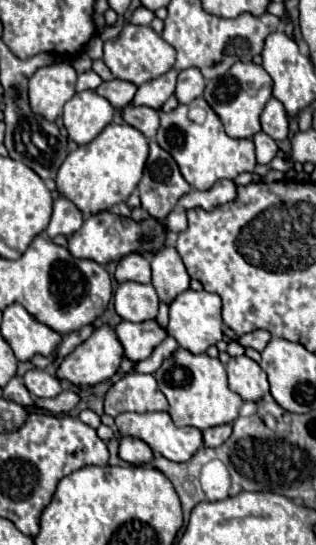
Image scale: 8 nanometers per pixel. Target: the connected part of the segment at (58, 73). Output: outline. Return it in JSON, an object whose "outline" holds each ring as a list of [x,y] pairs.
{"outline":[[[51,63],[29,79],[31,109],[49,121],[63,113],[63,105],[75,95],[77,71],[67,63]]]}

